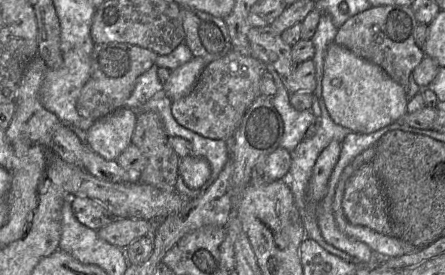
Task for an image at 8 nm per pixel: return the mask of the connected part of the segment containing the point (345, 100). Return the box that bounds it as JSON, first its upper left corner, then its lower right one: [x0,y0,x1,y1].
[323,42,407,134]

